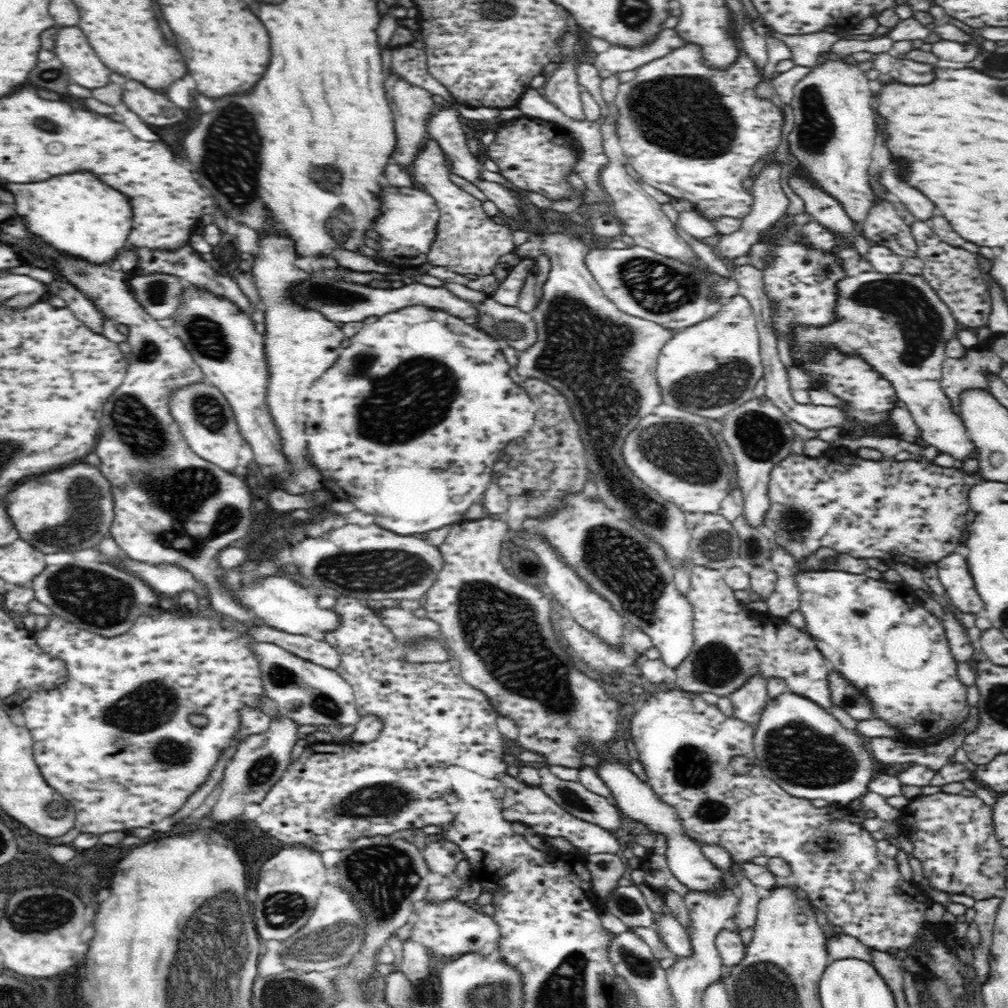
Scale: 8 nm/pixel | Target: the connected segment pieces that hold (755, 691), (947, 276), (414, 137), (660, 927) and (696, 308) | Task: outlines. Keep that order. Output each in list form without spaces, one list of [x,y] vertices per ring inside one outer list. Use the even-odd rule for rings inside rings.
[[[754,675],[738,690],[729,694],[732,707],[734,707],[733,716],[748,723],[754,730],[760,722],[766,703],[769,701],[768,693],[766,693],[767,681],[760,675]]]
[[[917,219],[909,227],[916,241],[916,256],[924,263],[922,276],[948,305],[960,327],[986,327],[990,316],[990,294],[988,286],[984,286],[984,274],[978,270],[976,254],[942,241],[926,221]]]
[[[391,72],[385,77],[384,90],[386,91],[388,105],[392,109],[394,135],[396,135],[396,144],[394,144],[394,150],[390,153],[389,160],[400,164],[404,170],[410,172],[417,154],[430,139],[428,131],[426,131],[426,122],[437,105],[432,101],[433,94],[428,90],[408,85],[408,82],[400,81],[400,77],[396,77]]]
[[[674,914],[658,915],[655,928],[661,933],[666,946],[675,957],[689,957],[693,953],[689,932],[676,920]]]
[[[636,245],[619,249],[594,247],[587,252],[585,263],[604,296],[622,312],[652,320],[670,330],[702,322],[722,300],[739,294],[738,283],[732,277],[714,273],[699,256],[684,262]],[[656,300],[666,306],[656,306]]]

